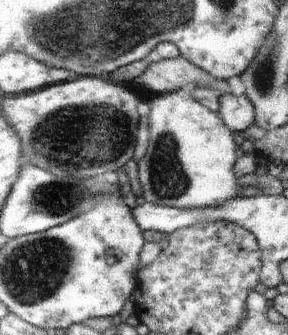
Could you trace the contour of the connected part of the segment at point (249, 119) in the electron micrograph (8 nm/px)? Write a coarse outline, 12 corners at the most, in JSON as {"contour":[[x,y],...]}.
{"contour":[[245,94],[220,96],[219,114],[231,131],[253,124]]}

